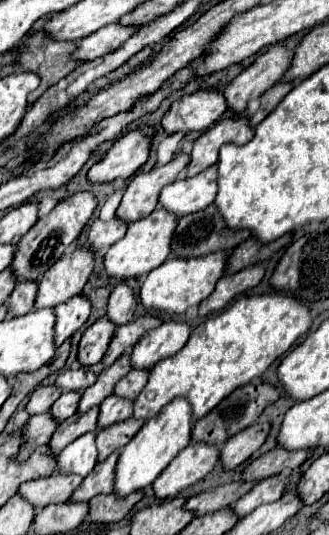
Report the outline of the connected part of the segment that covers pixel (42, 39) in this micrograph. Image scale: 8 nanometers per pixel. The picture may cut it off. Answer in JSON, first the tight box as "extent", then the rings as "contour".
{"extent":[18,31,84,103],"contour":[[[36,31],[30,39],[22,39],[22,45],[26,49],[20,53],[18,63],[24,71],[36,71],[42,77],[40,87],[30,93],[28,101],[34,103],[50,85],[56,85],[60,79],[64,79],[72,69],[82,65],[84,61],[74,59],[74,41],[56,41],[46,31]]]}

